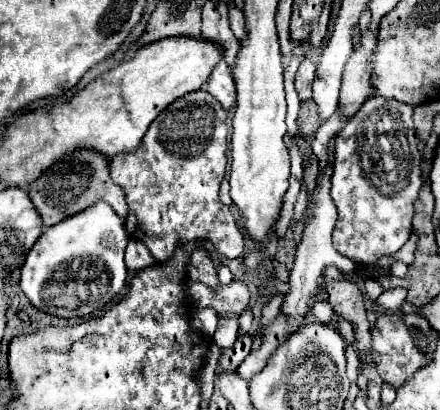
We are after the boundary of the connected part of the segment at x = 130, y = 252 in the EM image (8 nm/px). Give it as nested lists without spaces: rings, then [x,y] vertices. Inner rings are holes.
[[[130,240],[126,246],[126,266],[128,270],[144,270],[150,266],[156,266],[156,258],[150,254],[150,250],[138,242],[138,240]]]

